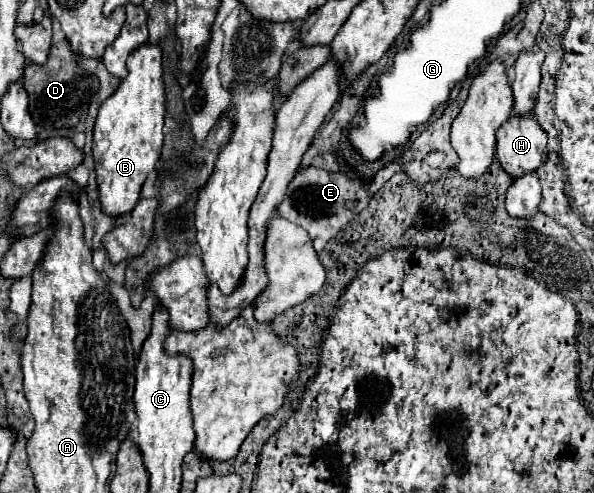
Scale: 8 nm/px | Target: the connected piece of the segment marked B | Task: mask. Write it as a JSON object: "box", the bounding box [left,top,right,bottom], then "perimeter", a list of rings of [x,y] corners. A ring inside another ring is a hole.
{"box":[94,44,164,218],"perimeter":[[[144,44],[128,58],[128,76],[118,90],[102,102],[94,124],[94,170],[98,184],[98,200],[102,212],[120,218],[128,214],[138,198],[146,176],[156,168],[164,144],[164,80],[162,80],[162,50]]]}

